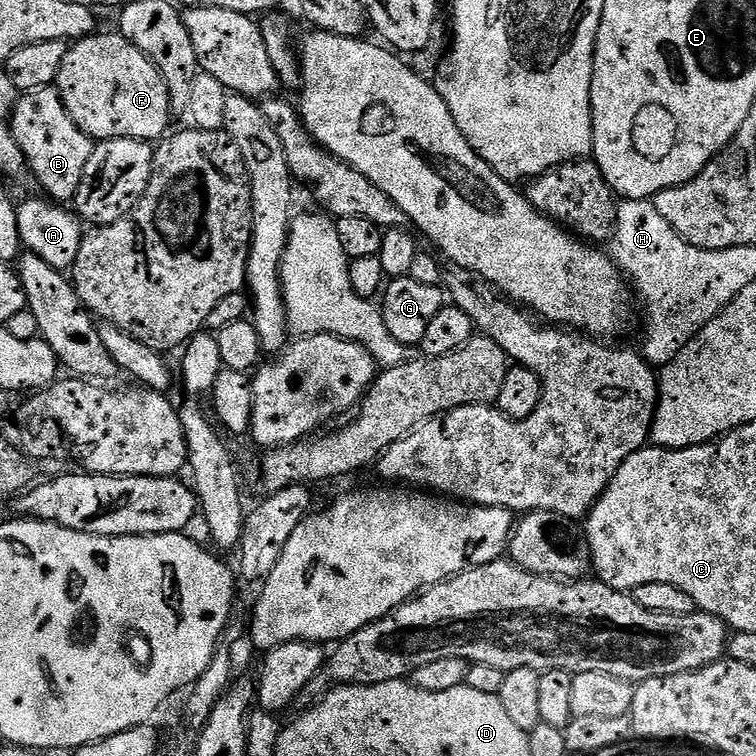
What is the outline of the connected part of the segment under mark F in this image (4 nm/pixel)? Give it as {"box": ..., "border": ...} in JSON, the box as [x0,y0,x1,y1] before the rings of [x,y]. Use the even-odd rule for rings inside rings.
{"box":[54,35,174,142],"border":[[[100,35],[75,41],[62,58],[54,87],[60,92],[70,118],[96,142],[159,141],[169,131],[168,119],[174,116],[162,74],[125,36]]]}

